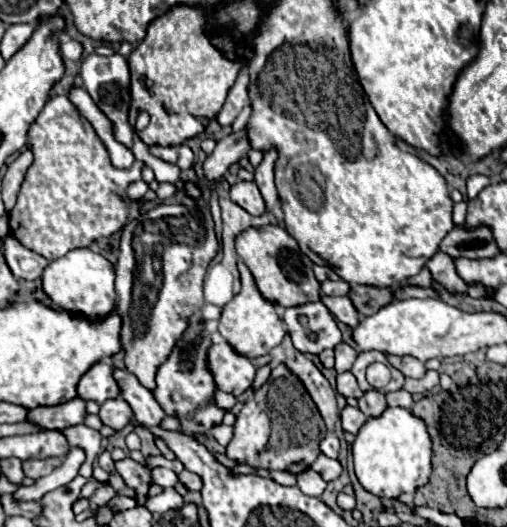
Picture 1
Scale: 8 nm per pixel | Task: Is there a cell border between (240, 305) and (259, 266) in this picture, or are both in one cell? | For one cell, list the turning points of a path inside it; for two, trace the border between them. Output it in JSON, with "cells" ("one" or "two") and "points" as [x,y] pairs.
{"cells":"two","points":[[238,257],[242,258],[250,273],[252,273],[260,295],[268,303],[273,303],[275,308],[279,310]]}

